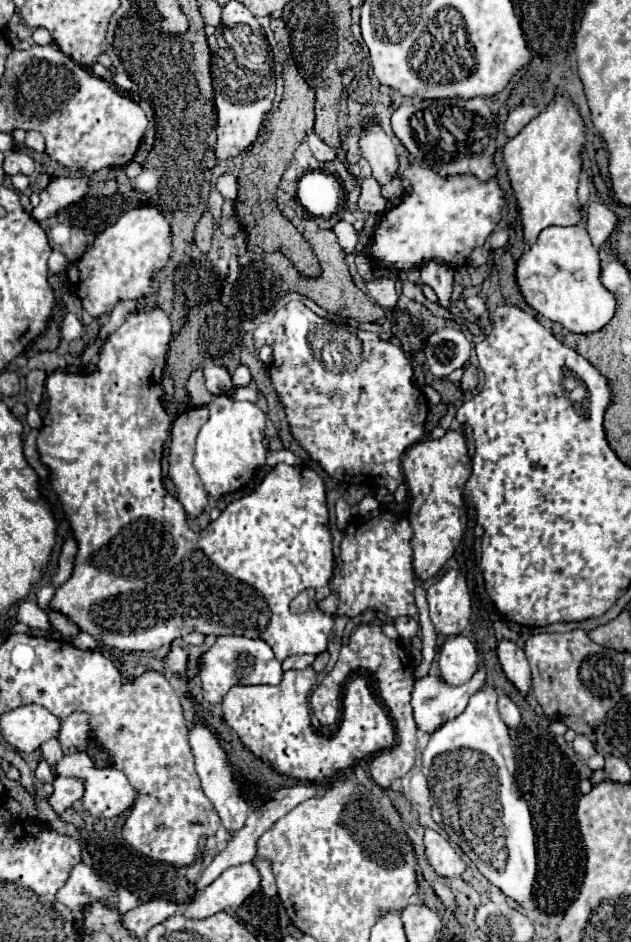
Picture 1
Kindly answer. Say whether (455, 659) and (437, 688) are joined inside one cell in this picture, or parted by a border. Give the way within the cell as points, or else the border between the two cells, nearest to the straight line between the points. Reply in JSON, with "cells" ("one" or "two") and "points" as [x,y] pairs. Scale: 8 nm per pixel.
{"cells":"two","points":[[439,674],[449,685],[459,686],[469,682],[477,672],[477,669],[482,666]]}

